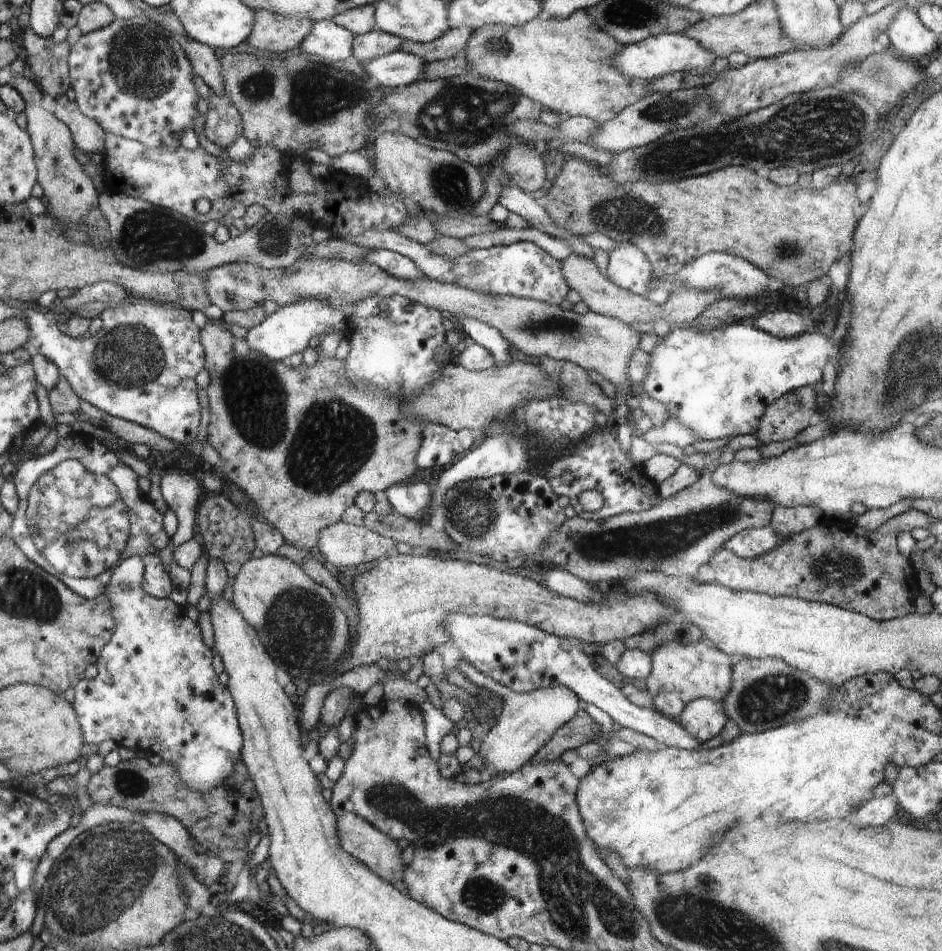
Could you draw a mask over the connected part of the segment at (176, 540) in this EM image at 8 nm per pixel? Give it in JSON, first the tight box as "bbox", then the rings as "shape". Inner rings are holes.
{"bbox":[160,472,203,547],"shape":[[[178,472],[161,474],[160,492],[168,509],[176,514],[177,530],[171,539],[176,547],[196,537],[196,510],[203,495],[202,484],[194,476]]]}

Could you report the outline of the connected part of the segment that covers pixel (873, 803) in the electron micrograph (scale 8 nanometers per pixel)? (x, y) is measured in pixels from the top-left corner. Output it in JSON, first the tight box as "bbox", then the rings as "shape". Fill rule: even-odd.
{"bbox":[850,795,898,828],"shape":[[[894,795],[887,797],[873,797],[862,807],[856,809],[856,816],[850,816],[850,822],[858,828],[866,828],[866,826],[884,826],[888,824],[888,820],[898,812],[898,804]]]}

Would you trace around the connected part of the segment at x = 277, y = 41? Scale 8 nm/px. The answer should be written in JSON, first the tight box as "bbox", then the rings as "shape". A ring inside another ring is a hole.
{"bbox":[246,9,313,54],"shape":[[[256,9],[255,26],[246,41],[258,50],[285,54],[297,50],[313,27],[311,20],[294,20]]]}

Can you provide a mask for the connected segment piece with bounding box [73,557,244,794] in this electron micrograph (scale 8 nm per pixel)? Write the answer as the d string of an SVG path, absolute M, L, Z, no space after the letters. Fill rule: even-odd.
M137 557L126 558L113 566L110 584L104 592L114 618L112 638L104 644L99 660L96 660L96 677L76 684L74 709L86 745L94 748L104 740L115 740L118 748L127 746L130 750L158 754L164 763L175 766L179 778L188 788L208 794L228 782L242 758L244 740L238 709L228 686L222 686L216 680L216 672L210 666L214 654L204 646L200 628L170 599L156 599L144 592L144 570L144 562Z

